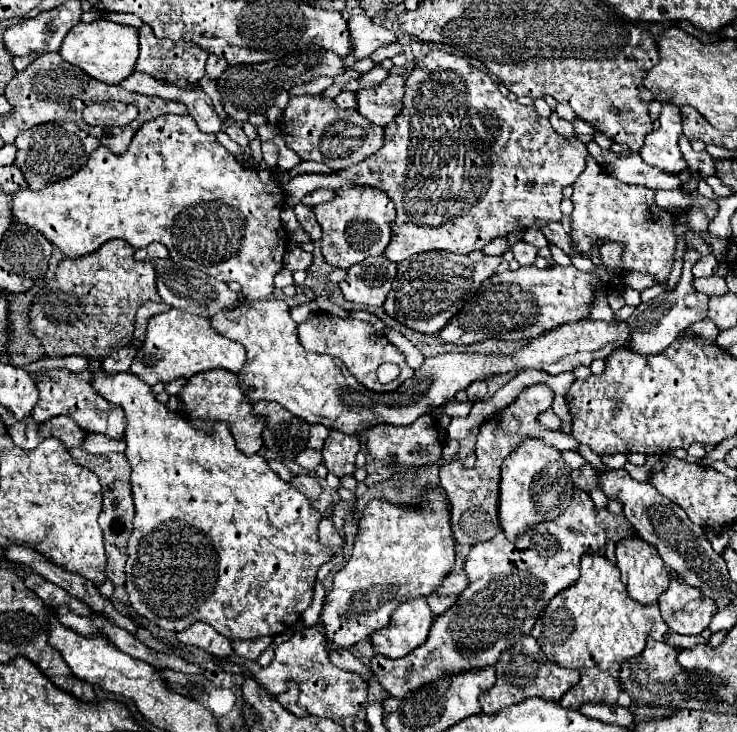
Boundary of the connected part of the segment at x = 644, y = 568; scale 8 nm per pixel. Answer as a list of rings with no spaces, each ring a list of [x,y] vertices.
[[[626,538],[616,546],[616,566],[628,590],[628,596],[640,604],[654,604],[670,586],[670,576],[664,570],[656,548],[644,540]]]

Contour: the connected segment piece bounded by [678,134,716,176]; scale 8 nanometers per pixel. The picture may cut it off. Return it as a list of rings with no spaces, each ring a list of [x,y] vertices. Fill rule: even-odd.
[[[684,134],[678,138],[678,144],[680,144],[680,150],[682,150],[682,154],[684,154],[684,158],[686,158],[690,170],[700,170],[702,176],[712,176],[712,174],[716,172],[716,168],[714,168],[714,158],[712,158],[706,150],[694,152],[692,146],[688,144],[688,138],[686,138]]]

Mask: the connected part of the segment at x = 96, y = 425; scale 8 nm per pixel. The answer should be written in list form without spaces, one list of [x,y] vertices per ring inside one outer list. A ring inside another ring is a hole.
[[[40,370],[38,374],[32,376],[38,392],[40,392],[40,400],[32,410],[32,420],[36,424],[42,424],[54,416],[70,416],[80,428],[88,430],[88,432],[96,432],[96,434],[106,434],[114,440],[122,440],[124,438],[124,428],[126,428],[126,418],[124,418],[124,410],[110,404],[108,400],[104,400],[92,386],[92,374],[86,372],[68,372],[68,370]]]

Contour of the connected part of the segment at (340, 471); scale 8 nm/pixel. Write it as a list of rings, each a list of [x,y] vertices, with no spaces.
[[[330,430],[330,436],[322,448],[326,468],[334,476],[344,476],[344,474],[354,474],[354,458],[360,450],[360,440],[358,436],[348,436],[338,430]]]

